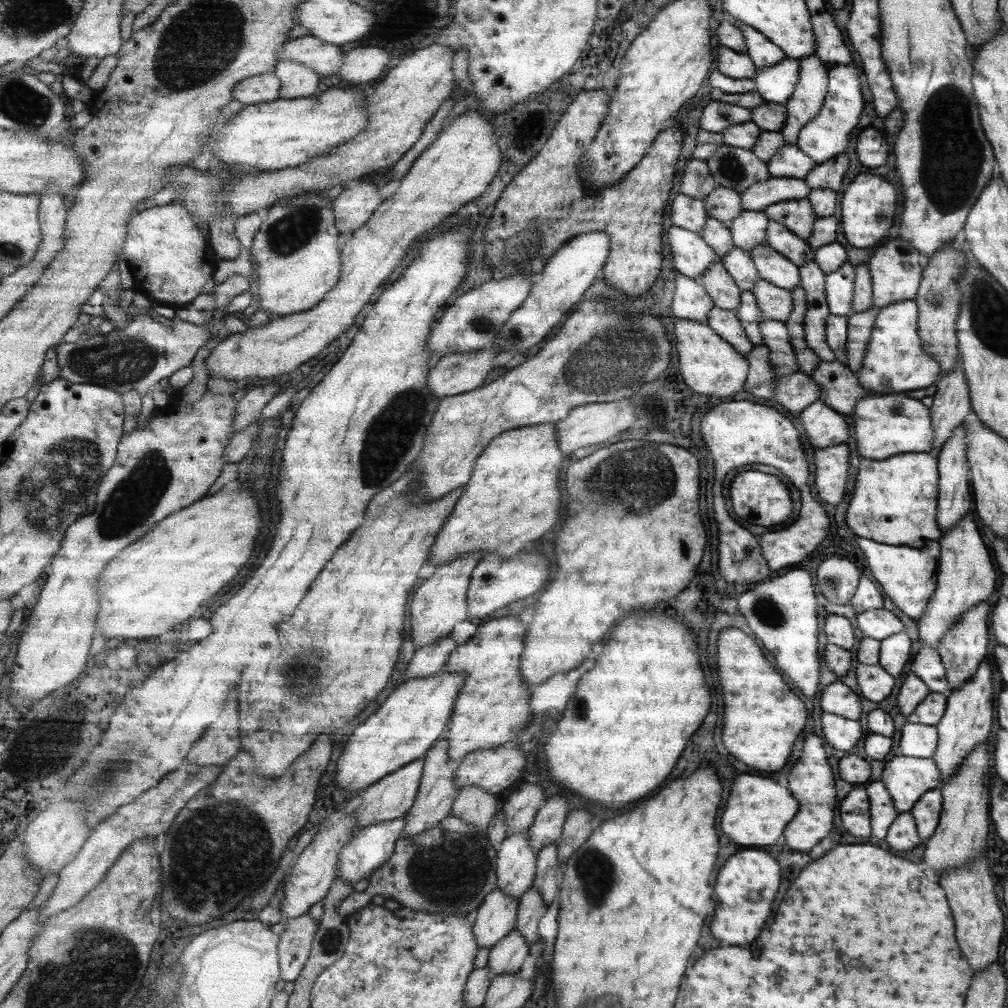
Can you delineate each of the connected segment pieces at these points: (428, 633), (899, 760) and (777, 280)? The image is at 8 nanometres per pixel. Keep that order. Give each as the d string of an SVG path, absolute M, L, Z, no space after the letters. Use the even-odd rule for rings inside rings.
M469 552L453 557L451 562L445 562L435 568L435 574L418 586L410 600L409 614L411 614L411 640L417 647L427 646L438 638L451 632L455 622L466 620L468 603L467 593L472 570L482 559L482 552Z
M898 755L886 759L880 781L892 796L899 814L913 809L925 792L938 787L941 774L932 758Z
M764 243L749 250L749 254L761 279L787 291L799 286L800 270L773 247Z

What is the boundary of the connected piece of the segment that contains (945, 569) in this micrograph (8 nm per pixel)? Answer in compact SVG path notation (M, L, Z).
M967 514L959 522L950 526L948 531L938 540L940 543L940 560L937 574L936 591L933 591L929 599L926 612L917 620L919 625L918 635L921 647L936 648L939 645L941 635L944 635L955 621L970 606L976 605L989 596L995 588L995 568L991 562L991 556L987 552L987 546L981 542L981 534L971 518Z

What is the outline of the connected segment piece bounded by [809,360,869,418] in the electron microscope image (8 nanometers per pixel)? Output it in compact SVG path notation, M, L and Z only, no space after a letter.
M837 360L821 361L809 376L822 392L821 402L846 418L854 412L860 398L869 395L860 385L856 372Z

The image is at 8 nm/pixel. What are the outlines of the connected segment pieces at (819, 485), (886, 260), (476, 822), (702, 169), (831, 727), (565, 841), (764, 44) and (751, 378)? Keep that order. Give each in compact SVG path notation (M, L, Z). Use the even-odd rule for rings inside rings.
M846 444L825 449L815 449L815 492L827 504L839 504L845 498L847 468L849 468L849 448Z
M900 239L885 240L867 262L872 282L872 306L882 308L894 302L913 300L922 281L927 258L912 247L910 242Z
M469 785L459 789L452 804L451 815L485 831L488 829L489 820L494 817L495 810L497 798L493 794L481 787Z
M693 158L687 160L679 193L703 201L716 186L705 161Z
M823 714L821 717L822 737L829 744L841 751L853 750L859 738L861 738L861 728L855 720L847 720L835 714Z
M585 808L573 809L568 814L568 820L563 826L561 838L556 843L557 858L560 861L566 862L573 851L585 842L592 831L589 827L590 820L591 815Z
M724 11L722 12L722 18L725 18L725 21L729 24L734 24L739 28L741 34L743 34L745 46L747 46L745 54L752 59L757 69L761 70L767 66L775 66L786 57L781 48L777 47L775 43L769 42L769 39L765 38L765 35L761 34L760 31L733 20Z
M763 344L754 345L752 352L744 355L750 368L743 391L749 392L757 398L773 398L772 382L774 382L776 374L768 356L769 351Z

